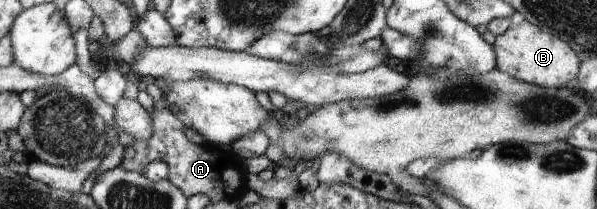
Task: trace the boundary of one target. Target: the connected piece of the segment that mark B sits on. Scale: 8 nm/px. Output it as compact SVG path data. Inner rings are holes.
M526 20L513 24L502 35L496 36L493 45L497 52L497 69L541 88L567 86L570 80L576 78L580 69L579 56L566 42Z

